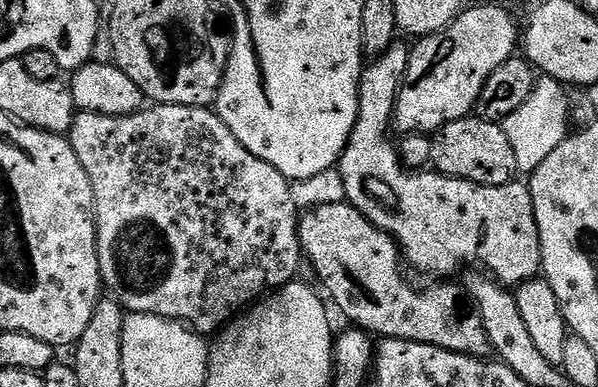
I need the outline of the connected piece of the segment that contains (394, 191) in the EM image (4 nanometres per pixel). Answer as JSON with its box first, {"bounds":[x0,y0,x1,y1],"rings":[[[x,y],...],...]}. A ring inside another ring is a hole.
{"bounds":[337,41,541,285],"rings":[[[396,41],[363,68],[357,121],[337,164],[344,182],[346,202],[356,207],[373,226],[384,227],[399,244],[402,258],[406,262],[408,259],[419,271],[436,271],[439,277],[451,277],[455,263],[471,263],[476,259],[504,285],[518,285],[536,278],[541,271],[541,241],[537,233],[537,217],[533,213],[531,188],[526,182],[512,181],[496,187],[482,187],[473,181],[451,179],[434,169],[408,169],[399,158],[396,144],[387,140],[387,130],[392,130],[395,117],[395,99],[403,86],[410,56],[408,44]]]}

